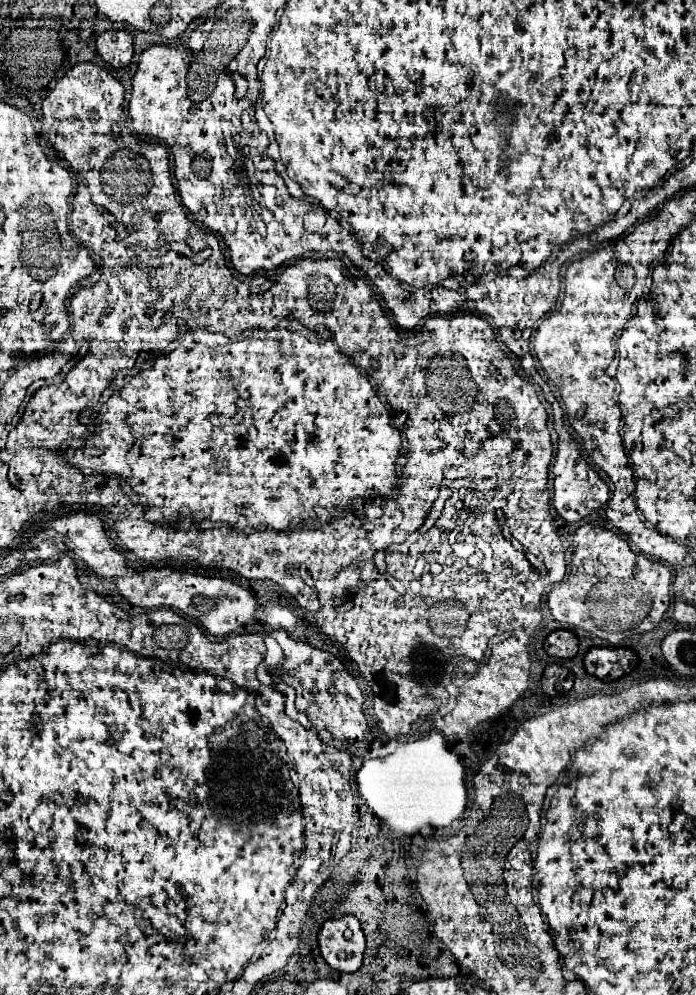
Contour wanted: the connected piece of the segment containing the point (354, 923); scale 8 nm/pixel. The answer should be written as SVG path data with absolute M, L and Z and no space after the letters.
M352 915L326 921L318 935L324 961L342 973L354 973L362 965L366 939L360 921Z

